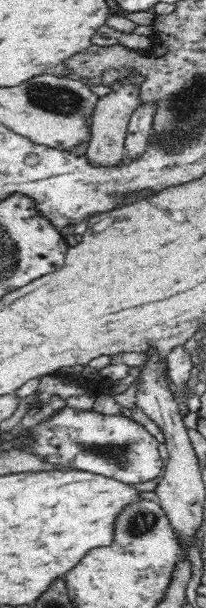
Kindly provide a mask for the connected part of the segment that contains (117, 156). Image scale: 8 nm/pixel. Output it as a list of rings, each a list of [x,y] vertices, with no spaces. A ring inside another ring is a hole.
[[[114,81],[111,92],[96,101],[92,117],[92,139],[88,143],[86,157],[92,165],[102,167],[114,167],[124,159],[124,137],[126,137],[126,125],[130,121],[130,115],[136,111],[139,103],[139,86],[135,84],[120,84]]]

